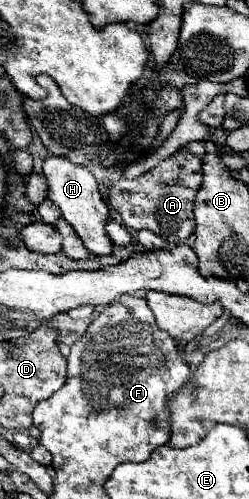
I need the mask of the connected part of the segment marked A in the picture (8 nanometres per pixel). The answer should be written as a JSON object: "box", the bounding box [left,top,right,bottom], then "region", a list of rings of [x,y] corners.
{"box":[107,150,203,246],"region":[[[185,150],[175,152],[171,158],[163,160],[153,170],[145,172],[135,180],[119,180],[107,192],[107,204],[117,210],[123,218],[123,224],[131,230],[149,230],[167,240],[169,246],[177,246],[193,234],[193,200],[197,188],[201,186],[203,164],[199,156],[193,156]]]}

